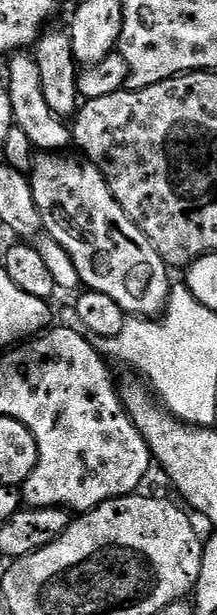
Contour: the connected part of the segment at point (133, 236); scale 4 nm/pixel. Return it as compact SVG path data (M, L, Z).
M41 152L34 157L29 179L44 233L54 238L65 249L67 256L71 256L71 264L81 277L81 286L85 290L103 292L103 296L111 296L111 300L115 300L115 304L119 304L119 308L123 308L126 315L156 319L164 314L169 304L170 267L166 266L159 252L155 252L151 240L147 240L147 236L139 232L139 228L129 219L127 212L119 208L115 196L111 195L110 186L92 162L75 160L69 156L59 152Z

